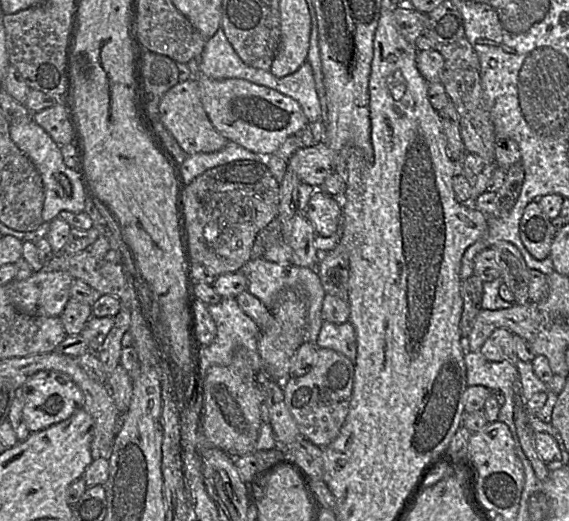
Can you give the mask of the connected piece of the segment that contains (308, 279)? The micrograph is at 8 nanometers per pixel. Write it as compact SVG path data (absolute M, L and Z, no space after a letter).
M257 258L248 260L239 270L248 280L247 291L260 299L260 301L271 309L278 293L285 288L303 288L307 297L308 308L306 315L306 341L315 343L322 326L321 309L325 296L320 278L315 268L301 267L297 265L280 265L275 262Z

